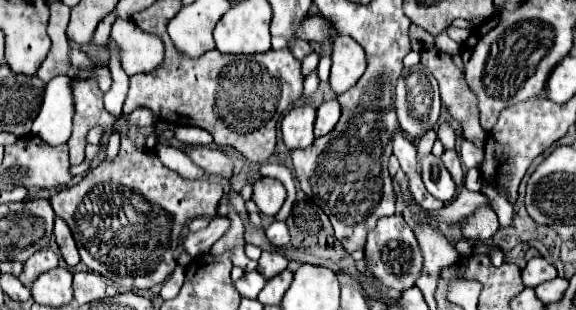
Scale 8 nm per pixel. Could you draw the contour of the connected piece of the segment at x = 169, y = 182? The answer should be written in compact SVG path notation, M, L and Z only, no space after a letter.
M122 129L122 147L120 153L114 157L114 161L104 161L96 169L90 169L88 175L72 185L62 189L60 193L50 197L52 209L58 217L62 217L78 245L82 263L116 283L116 287L124 291L140 291L140 289L152 289L154 285L164 283L164 279L172 273L176 267L176 247L180 241L182 227L188 219L194 217L216 217L218 215L218 203L222 199L222 185L202 179L186 179L178 175L176 171L162 165L156 151L142 149L134 145L134 141L128 137L128 131Z

